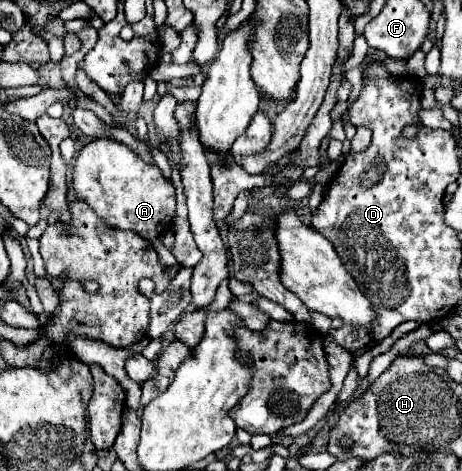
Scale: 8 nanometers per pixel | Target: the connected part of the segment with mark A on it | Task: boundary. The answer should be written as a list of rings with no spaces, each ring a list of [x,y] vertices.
[[[109,138],[89,142],[77,156],[71,186],[77,198],[87,202],[107,226],[137,232],[145,240],[159,238],[173,222],[175,186],[157,166],[143,162],[121,142]]]

